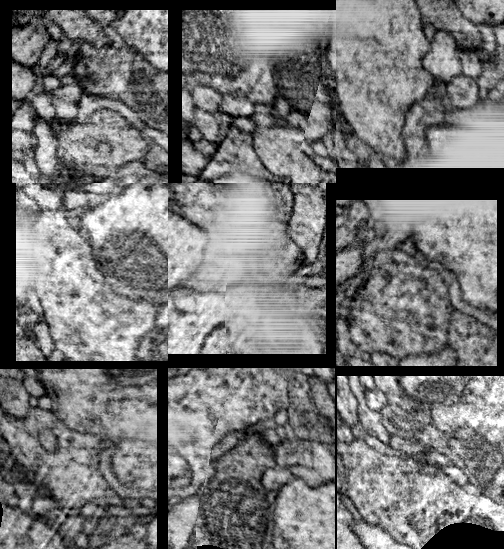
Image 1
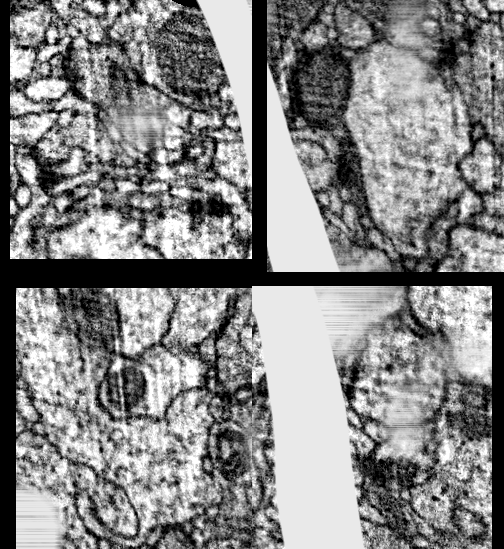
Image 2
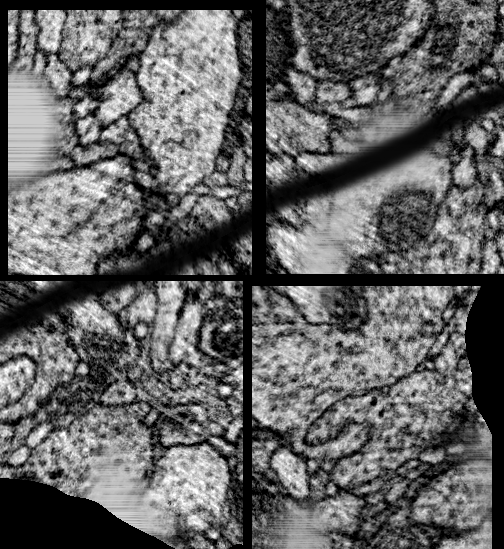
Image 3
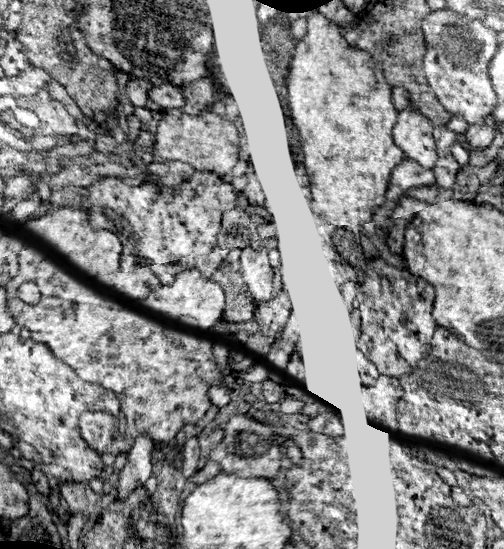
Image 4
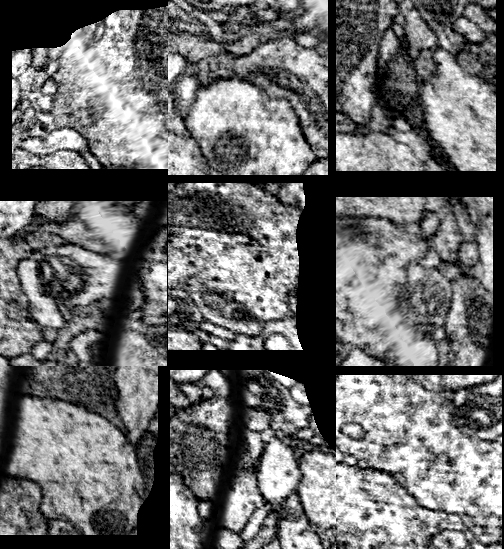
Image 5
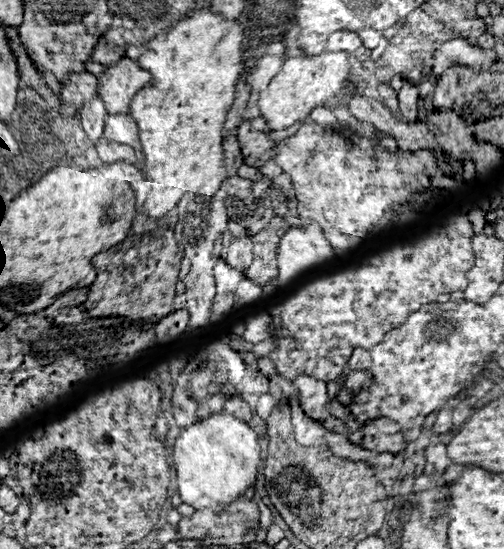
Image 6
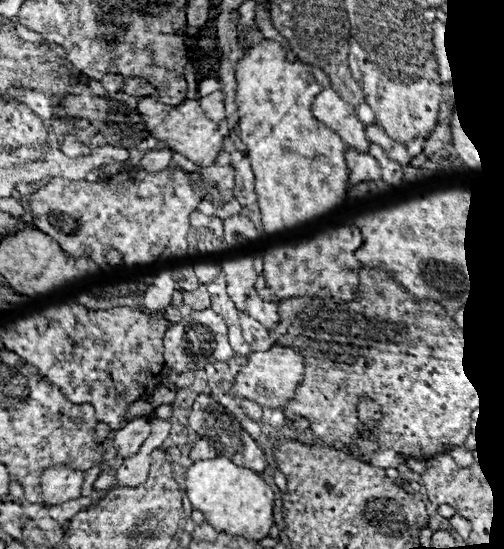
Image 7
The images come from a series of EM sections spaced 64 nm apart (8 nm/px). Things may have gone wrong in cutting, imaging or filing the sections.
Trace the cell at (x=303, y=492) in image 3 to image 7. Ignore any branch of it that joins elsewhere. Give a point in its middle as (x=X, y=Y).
(x=128, y=440)

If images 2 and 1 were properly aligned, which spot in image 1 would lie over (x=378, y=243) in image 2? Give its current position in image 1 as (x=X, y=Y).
(x=366, y=160)

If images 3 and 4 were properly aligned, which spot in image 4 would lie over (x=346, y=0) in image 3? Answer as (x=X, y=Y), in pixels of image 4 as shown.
(x=158, y=6)

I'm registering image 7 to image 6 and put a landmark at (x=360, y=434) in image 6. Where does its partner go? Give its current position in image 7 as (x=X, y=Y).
(x=77, y=487)

